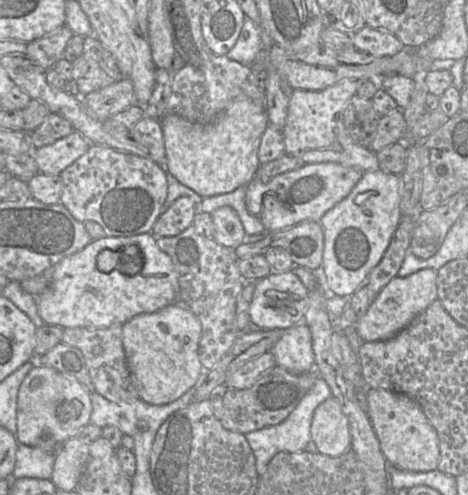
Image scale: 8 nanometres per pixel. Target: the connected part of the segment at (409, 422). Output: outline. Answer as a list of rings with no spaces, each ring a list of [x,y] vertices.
[[[368,388],[366,413],[389,465],[410,472],[430,472],[440,463],[439,437],[420,405],[409,396],[385,389]]]

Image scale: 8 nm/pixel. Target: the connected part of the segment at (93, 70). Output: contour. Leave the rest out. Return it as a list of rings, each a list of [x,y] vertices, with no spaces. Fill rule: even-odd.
[[[85,36],[83,51],[72,66],[73,79],[82,94],[124,79],[113,54],[94,36]]]

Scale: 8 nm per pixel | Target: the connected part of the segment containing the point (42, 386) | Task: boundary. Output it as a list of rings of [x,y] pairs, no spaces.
[[[36,364],[19,387],[16,439],[20,444],[37,446],[43,438],[51,437],[61,445],[89,423],[91,412],[90,394],[75,377]]]

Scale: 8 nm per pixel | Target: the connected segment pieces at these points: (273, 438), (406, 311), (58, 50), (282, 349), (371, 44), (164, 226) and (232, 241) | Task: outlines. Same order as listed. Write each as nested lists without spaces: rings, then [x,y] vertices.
[[[317,373],[314,385],[300,400],[288,417],[279,424],[268,426],[260,430],[244,434],[255,456],[256,470],[263,475],[271,459],[279,452],[297,453],[305,451],[307,444],[312,440],[310,434],[311,423],[316,408],[332,396],[332,392],[325,380]]]
[[[426,268],[407,277],[394,277],[376,296],[356,329],[363,342],[385,341],[393,338],[437,299],[437,271]]]
[[[66,25],[27,43],[26,55],[43,69],[63,58],[63,51],[74,32]]]
[[[303,320],[284,330],[282,337],[269,352],[273,354],[276,366],[293,374],[314,372],[312,335],[310,328]]]
[[[368,26],[353,35],[353,46],[376,57],[394,56],[405,48],[394,34]]]
[[[187,196],[178,197],[159,215],[151,233],[155,237],[175,236],[192,225],[198,206]]]
[[[223,206],[212,214],[214,224],[213,239],[228,248],[235,249],[243,244],[247,235],[237,212],[229,206]]]

